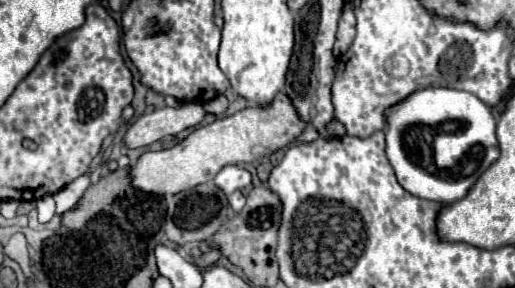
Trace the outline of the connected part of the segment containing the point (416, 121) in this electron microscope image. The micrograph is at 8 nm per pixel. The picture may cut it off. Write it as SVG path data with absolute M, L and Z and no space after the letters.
M421 88L411 92L405 100L385 110L385 154L395 170L397 182L413 196L451 204L461 200L475 180L499 158L499 142L495 136L495 118L491 108L483 104L475 94L455 90L455 88Z

